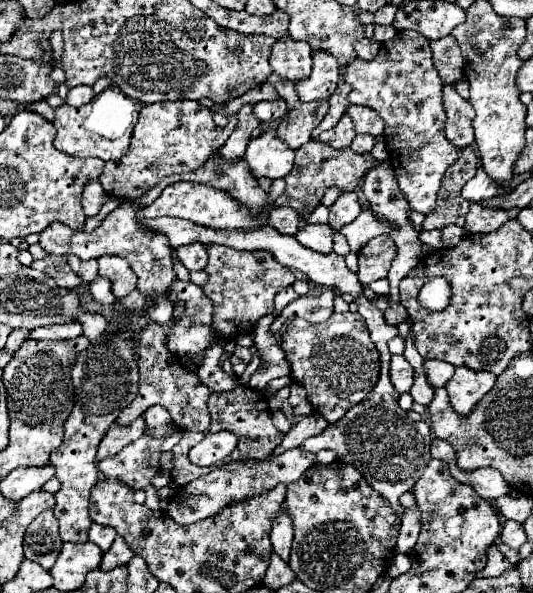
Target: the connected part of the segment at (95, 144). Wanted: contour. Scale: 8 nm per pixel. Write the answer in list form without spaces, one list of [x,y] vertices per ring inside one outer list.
[[[116,86],[96,94],[92,98],[92,102],[80,106],[80,108],[62,104],[56,108],[56,118],[54,118],[54,126],[56,126],[54,148],[58,148],[60,152],[66,152],[70,156],[82,156],[82,158],[94,156],[104,162],[116,160],[126,152],[126,148],[130,144],[132,130],[136,126],[140,108],[142,108],[142,104],[138,100],[126,98]]]

